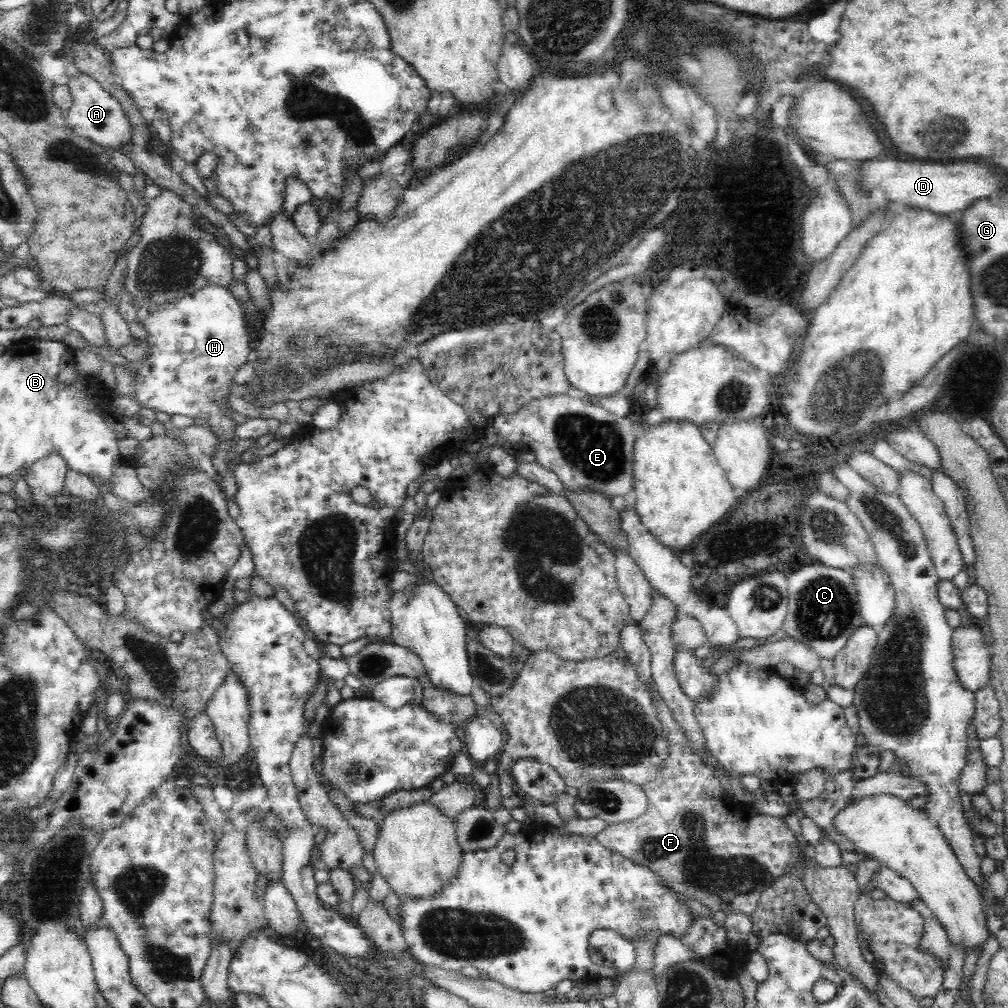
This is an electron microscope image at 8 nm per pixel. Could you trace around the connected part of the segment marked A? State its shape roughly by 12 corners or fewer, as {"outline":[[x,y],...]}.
{"outline":[[79,72],[66,124],[126,154],[132,125],[119,100]]}

